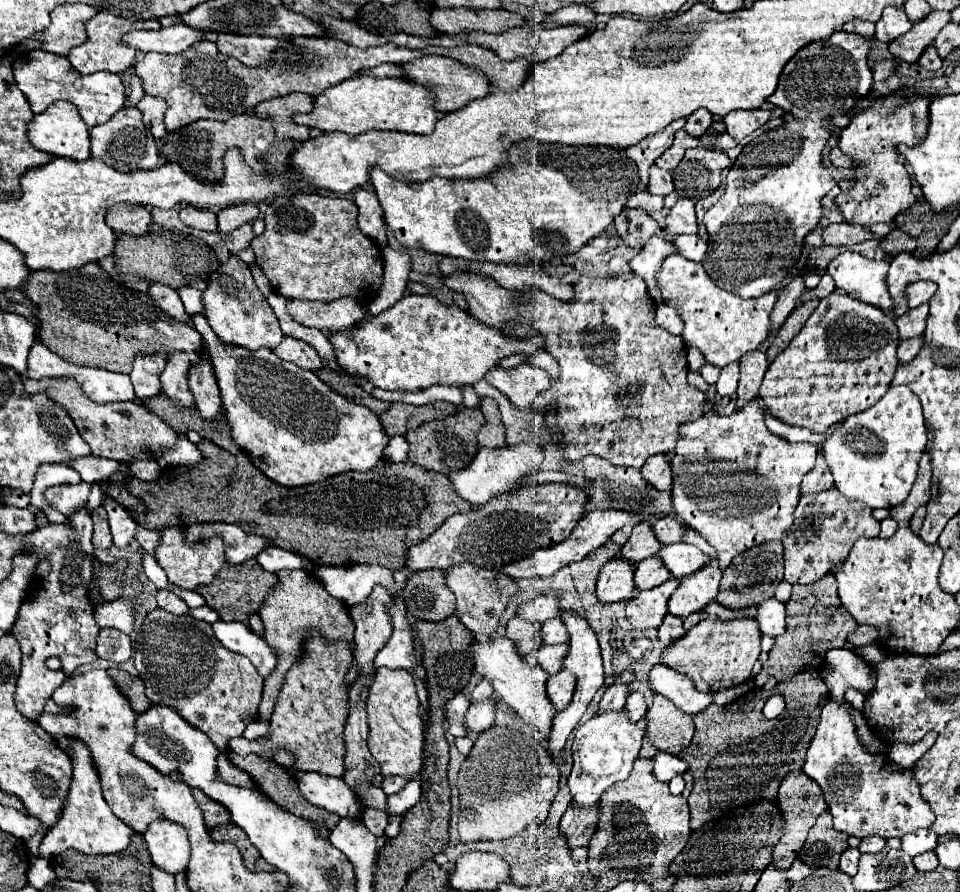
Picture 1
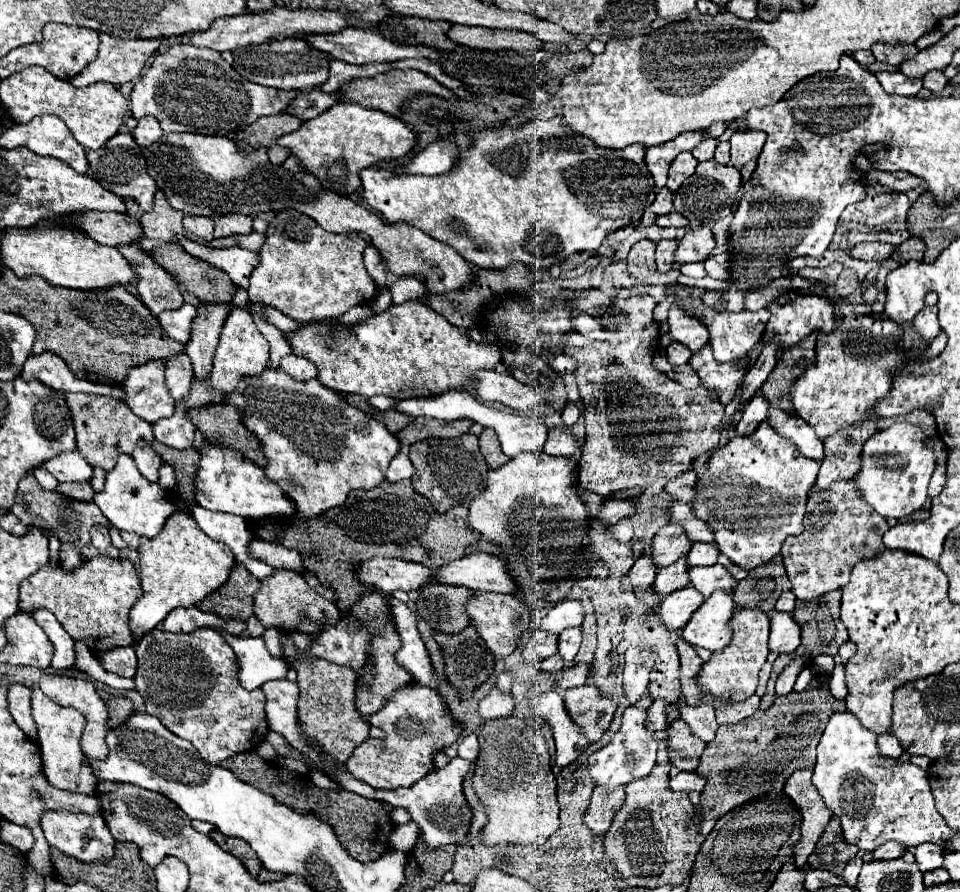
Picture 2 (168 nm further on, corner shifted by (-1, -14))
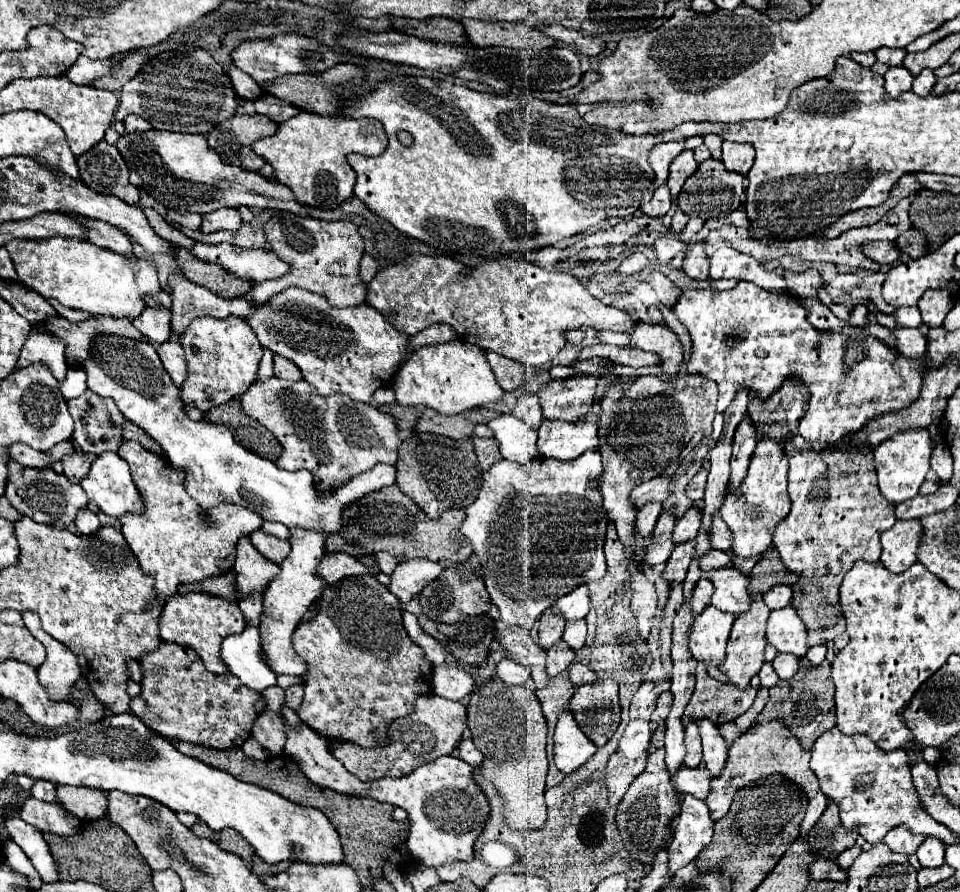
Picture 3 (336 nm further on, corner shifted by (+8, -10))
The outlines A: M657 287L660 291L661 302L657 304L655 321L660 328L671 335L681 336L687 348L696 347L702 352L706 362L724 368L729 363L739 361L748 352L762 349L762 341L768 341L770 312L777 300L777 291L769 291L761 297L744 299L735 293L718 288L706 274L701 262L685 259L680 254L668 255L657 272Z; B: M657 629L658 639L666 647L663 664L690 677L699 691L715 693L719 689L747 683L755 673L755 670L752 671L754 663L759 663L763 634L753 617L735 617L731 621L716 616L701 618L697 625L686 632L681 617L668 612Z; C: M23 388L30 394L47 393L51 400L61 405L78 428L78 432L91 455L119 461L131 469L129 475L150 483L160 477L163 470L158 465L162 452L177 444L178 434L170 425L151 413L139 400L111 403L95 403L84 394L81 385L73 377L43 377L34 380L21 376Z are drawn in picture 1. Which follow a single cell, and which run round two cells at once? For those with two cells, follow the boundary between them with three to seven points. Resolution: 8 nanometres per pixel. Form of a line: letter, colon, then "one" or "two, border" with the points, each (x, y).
A: two, border (661, 302), (663, 301), (668, 304), (678, 314), (682, 322), (681, 335)
B: two, border (687, 632), (676, 640), (665, 646)
C: two, border (156, 460), (154, 458), (139, 458), (127, 466)

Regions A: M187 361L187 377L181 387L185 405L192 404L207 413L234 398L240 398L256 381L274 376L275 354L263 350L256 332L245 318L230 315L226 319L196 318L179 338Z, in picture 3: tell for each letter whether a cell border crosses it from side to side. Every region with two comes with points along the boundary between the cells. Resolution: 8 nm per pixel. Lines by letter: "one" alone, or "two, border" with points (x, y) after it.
A: two, border (263, 350), (256, 371), (257, 380)

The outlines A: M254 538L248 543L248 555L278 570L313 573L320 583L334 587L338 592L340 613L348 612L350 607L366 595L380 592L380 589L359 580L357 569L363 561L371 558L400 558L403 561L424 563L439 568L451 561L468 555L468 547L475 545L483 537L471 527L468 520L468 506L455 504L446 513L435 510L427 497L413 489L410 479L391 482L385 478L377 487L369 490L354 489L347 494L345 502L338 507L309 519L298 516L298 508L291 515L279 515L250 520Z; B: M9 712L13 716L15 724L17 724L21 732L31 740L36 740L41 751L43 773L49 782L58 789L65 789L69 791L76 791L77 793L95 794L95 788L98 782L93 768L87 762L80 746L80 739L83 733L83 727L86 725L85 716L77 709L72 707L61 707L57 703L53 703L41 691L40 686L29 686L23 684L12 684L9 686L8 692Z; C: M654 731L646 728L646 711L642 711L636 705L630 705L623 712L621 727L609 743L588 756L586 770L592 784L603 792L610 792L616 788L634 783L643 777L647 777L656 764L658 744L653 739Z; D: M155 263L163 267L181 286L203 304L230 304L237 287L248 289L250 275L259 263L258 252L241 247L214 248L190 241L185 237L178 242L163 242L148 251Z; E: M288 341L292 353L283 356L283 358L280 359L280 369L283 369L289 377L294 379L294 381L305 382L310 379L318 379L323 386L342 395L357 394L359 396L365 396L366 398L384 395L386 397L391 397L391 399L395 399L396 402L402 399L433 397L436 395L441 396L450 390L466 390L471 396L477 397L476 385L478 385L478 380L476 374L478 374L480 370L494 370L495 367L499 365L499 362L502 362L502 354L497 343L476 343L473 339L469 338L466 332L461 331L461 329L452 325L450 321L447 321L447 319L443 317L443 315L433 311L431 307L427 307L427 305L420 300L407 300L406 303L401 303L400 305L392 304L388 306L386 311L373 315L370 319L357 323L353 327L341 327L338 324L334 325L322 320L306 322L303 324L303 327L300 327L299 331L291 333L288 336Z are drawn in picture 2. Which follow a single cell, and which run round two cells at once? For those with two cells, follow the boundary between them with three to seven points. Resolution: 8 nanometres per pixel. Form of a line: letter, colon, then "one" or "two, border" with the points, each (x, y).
A: two, border (254, 538), (264, 538), (294, 549), (300, 555), (304, 569)
B: two, border (32, 688), (30, 707), (31, 716), (37, 730), (36, 739)
C: one
D: two, border (177, 242), (194, 256), (202, 258), (220, 268), (236, 287)
E: two, border (292, 353), (294, 352), (308, 358), (315, 365), (318, 378)

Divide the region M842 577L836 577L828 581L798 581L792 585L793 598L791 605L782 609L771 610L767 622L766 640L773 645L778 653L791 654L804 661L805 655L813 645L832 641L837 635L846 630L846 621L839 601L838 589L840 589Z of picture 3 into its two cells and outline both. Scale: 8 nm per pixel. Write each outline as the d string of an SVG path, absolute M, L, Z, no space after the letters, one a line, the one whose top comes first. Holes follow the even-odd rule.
M842 577L828 581L798 581L792 585L792 605L805 622L809 645L832 641L846 630L846 621L839 601Z
M791 605L771 610L767 622L767 643L773 645L778 653L791 654L804 661L811 645L808 643L805 622Z

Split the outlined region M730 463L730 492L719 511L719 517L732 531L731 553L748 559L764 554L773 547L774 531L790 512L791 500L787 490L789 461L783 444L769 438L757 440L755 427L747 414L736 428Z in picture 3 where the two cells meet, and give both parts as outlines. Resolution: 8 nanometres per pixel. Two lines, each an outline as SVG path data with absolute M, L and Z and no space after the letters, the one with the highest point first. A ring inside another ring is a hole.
M748 414L738 424L733 438L733 451L731 456L731 472L729 476L729 490L737 492L744 482L757 447L757 434Z
M769 438L757 442L753 459L742 486L737 492L729 492L725 504L719 511L730 531L732 531L731 553L737 557L748 559L764 554L773 547L773 534L782 519L788 516L791 500L788 494L789 461L783 444Z

